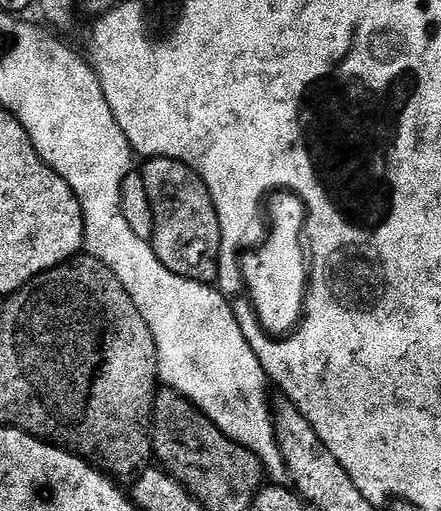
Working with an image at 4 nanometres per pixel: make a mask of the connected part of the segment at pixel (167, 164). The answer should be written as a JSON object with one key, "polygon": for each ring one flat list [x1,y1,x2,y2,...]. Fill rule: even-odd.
{"polygon":[[147,158,141,164,144,192,148,192,148,204,152,204,154,217,152,245,160,264,164,264,168,272,193,282,217,283,222,243,220,220,204,180,180,160]]}

